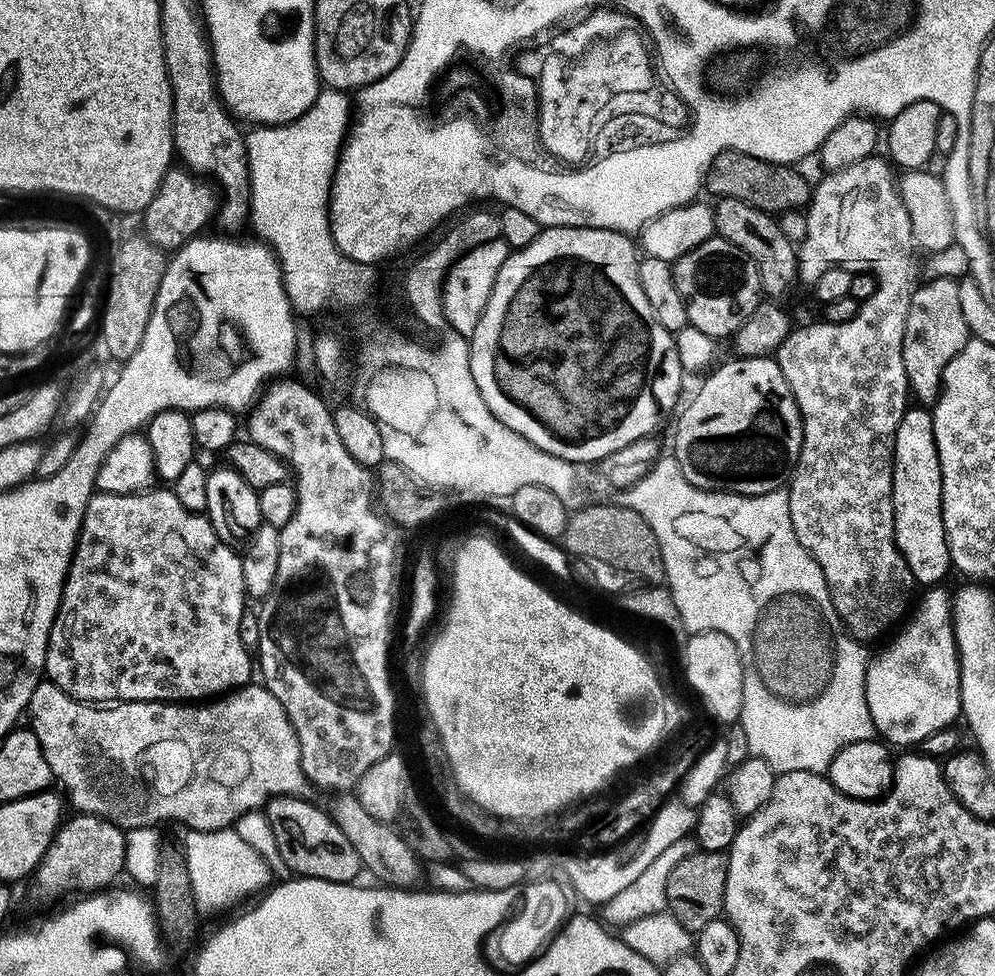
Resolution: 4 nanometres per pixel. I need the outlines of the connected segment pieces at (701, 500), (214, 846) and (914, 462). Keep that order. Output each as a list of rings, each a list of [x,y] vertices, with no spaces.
[[[664,454],[652,465],[652,469],[638,482],[623,489],[618,496],[619,503],[625,504],[630,510],[642,514],[654,530],[658,538],[660,553],[664,559],[664,575],[666,587],[672,592],[673,600],[677,604],[678,614],[685,629],[692,633],[695,628],[700,631],[721,631],[734,640],[744,663],[744,689],[739,727],[743,728],[748,743],[748,751],[753,756],[760,756],[777,773],[786,772],[819,772],[827,773],[832,767],[832,761],[847,744],[873,739],[874,729],[870,710],[867,708],[866,682],[869,653],[864,653],[865,645],[848,634],[840,616],[834,610],[834,602],[830,598],[830,590],[826,586],[826,578],[814,562],[814,558],[798,542],[798,534],[794,534],[794,526],[790,520],[790,502],[788,492],[781,490],[762,494],[761,496],[739,496],[733,492],[707,492],[705,488],[694,486],[684,477],[678,466],[675,455]]]
[[[235,830],[201,832],[186,849],[195,903],[204,908],[228,908],[247,896],[255,897],[269,887],[269,861],[258,854]]]
[[[909,407],[902,422],[898,422],[892,459],[892,501],[896,545],[906,558],[917,585],[939,585],[943,576],[950,572],[952,559],[942,522],[942,470],[932,413],[927,407]]]

